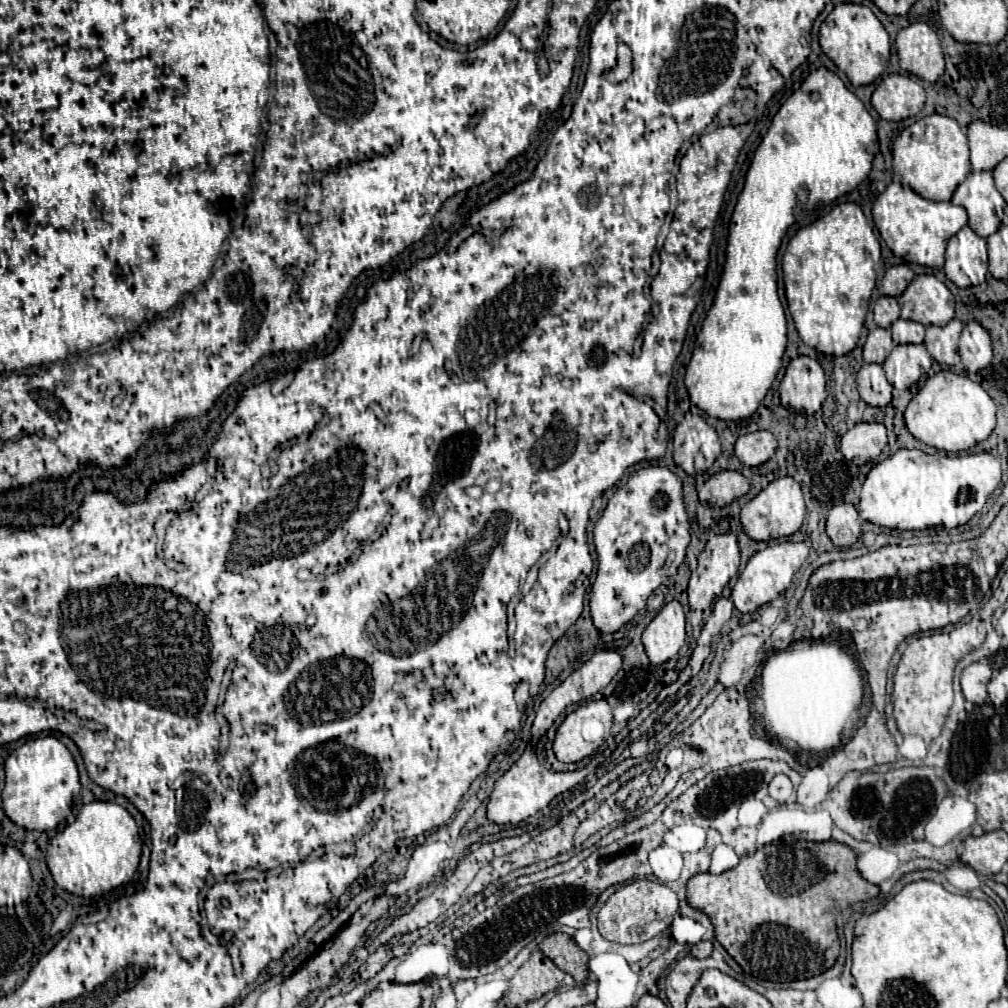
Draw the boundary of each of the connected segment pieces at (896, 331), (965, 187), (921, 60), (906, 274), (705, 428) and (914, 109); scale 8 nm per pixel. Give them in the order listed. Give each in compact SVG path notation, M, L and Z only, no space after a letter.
M898 319L892 325L892 339L896 345L906 345L906 343L922 343L924 341L924 325L914 323L914 321L906 321L906 319Z
M972 171L954 191L952 197L954 205L960 205L966 209L968 213L968 225L974 229L974 233L978 233L980 237L990 237L998 231L1000 221L1002 221L1002 209L1006 205L1006 201L1002 199L1002 195L998 193L998 189L994 187L994 179L990 171Z
M912 23L896 37L900 67L934 83L944 73L944 55L938 35L926 23Z
M894 265L884 273L882 279L882 295L888 297L900 297L906 289L906 285L914 279L914 273L906 265Z
M688 415L684 421L678 423L672 437L672 445L674 463L688 475L696 473L694 459L698 453L704 455L706 469L710 469L714 459L720 455L720 439L700 415Z
M888 75L872 95L872 107L884 121L902 121L920 113L926 91L908 75Z

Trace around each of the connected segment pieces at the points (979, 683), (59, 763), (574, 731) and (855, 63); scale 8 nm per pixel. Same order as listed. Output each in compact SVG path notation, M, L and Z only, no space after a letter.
M972 663L972 665L968 665L962 671L962 677L960 677L966 701L970 701L974 705L986 703L986 699L988 699L986 685L988 685L990 677L992 677L990 665L986 665L986 663Z
M52 735L28 739L4 763L6 787L2 791L4 813L20 827L30 831L56 829L72 813L72 799L80 793L78 767L72 753Z
M604 699L580 705L556 731L556 759L562 763L574 763L594 753L604 741L606 725L612 725L612 709Z
M838 5L820 27L820 47L846 73L854 87L870 85L878 79L890 61L890 39L876 15L864 5Z

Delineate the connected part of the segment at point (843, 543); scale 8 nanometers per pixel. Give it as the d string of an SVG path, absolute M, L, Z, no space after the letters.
M840 503L830 509L828 519L826 519L826 533L832 539L836 547L852 547L858 537L862 535L860 531L860 515L852 503Z

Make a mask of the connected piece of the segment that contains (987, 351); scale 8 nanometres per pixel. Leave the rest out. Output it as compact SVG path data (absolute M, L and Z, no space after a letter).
M972 321L964 327L960 337L960 357L968 373L976 373L990 365L992 361L992 339L988 331Z

